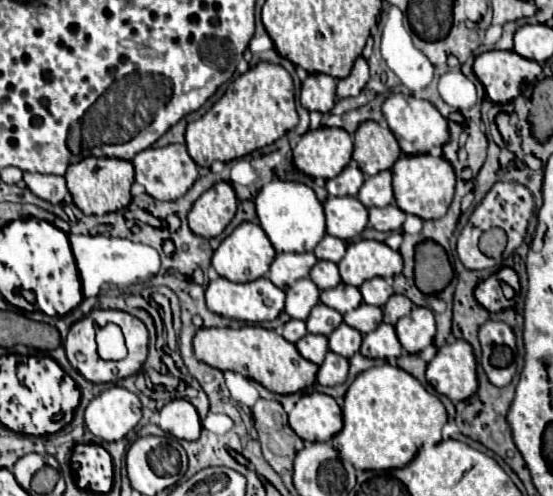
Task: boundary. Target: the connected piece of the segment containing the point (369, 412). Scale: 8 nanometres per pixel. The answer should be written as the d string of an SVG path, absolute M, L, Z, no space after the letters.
M385 363L363 371L351 383L343 399L343 421L343 431L333 437L339 455L355 469L383 471L405 467L423 443L439 443L447 411L413 375Z

